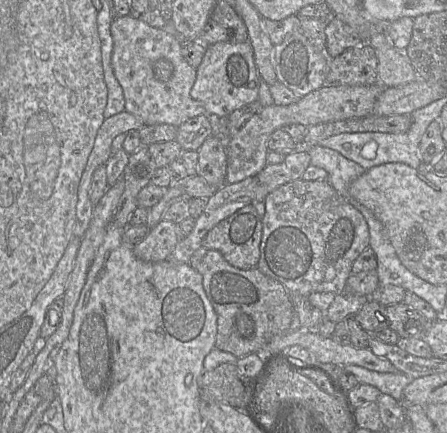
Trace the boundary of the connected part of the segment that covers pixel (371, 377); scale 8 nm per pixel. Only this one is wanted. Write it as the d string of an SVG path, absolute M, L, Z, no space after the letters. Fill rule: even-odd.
M341 365L343 370L356 376L360 384L368 384L376 387L381 393L388 394L400 401L403 390L413 380L409 376L398 373L379 373L360 367L358 365Z

